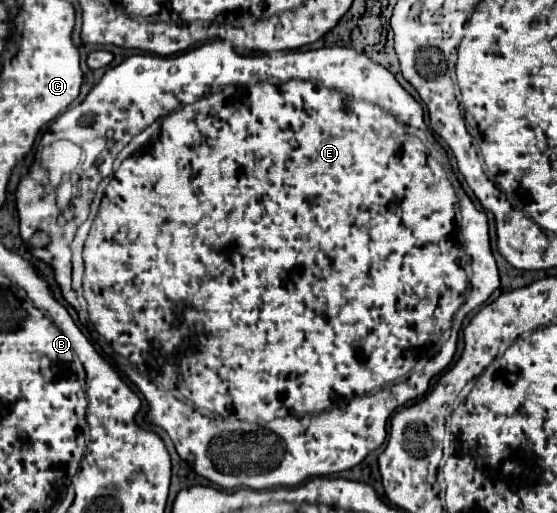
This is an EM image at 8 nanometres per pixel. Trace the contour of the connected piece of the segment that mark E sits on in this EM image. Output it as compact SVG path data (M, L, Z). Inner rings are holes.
M216 39L216 40L215 40L215 41L209 41L209 42L206 42L206 43L202 43L202 45L198 45L198 47L194 47L194 49L190 49L190 51L186 51L186 53L178 53L178 55L170 55L170 57L158 57L158 55L155 55L155 54L151 54L151 53L146 53L146 55L132 55L132 57L128 57L128 59L124 59L124 61L122 61L122 63L120 63L120 65L116 65L116 67L112 67L112 69L108 69L108 71L106 71L106 73L104 73L104 77L102 77L102 79L100 79L100 83L98 83L98 85L96 85L96 87L94 87L94 89L92 89L92 91L90 91L90 93L88 93L88 97L86 97L86 99L84 99L84 101L82 101L82 103L80 103L80 105L76 105L76 107L72 107L72 109L68 109L68 111L66 111L66 113L64 113L64 115L78 115L78 121L74 121L74 123L72 123L72 127L64 127L64 131L60 131L60 127L58 127L58 129L56 129L56 131L54 131L54 137L56 137L56 139L68 139L68 141L74 141L74 139L94 139L94 137L106 137L106 135L108 135L108 137L110 137L110 141L114 141L114 143L116 143L116 145L118 145L118 147L124 147L124 143L128 143L128 141L130 141L130 139L132 139L132 137L134 137L134 135L136 135L136 136L135 136L135 137L134 137L134 138L133 138L133 139L132 139L132 141L131 141L131 142L130 142L130 143L129 143L129 144L128 144L128 145L127 145L127 146L126 146L126 147L125 147L125 148L124 148L124 149L123 149L123 150L122 150L122 151L121 151L121 152L120 152L120 154L119 154L119 155L118 155L118 157L117 157L117 159L116 159L116 160L115 160L115 162L114 162L114 166L120 166L120 165L121 165L121 163L122 163L122 162L123 162L123 161L124 161L124 159L125 159L125 158L126 158L126 157L128 157L128 159L126 159L126 161L124 161L124 163L122 163L122 167L120 167L120 169L118 169L118 171L116 171L116 173L114 173L114 177L112 177L112 181L110 181L110 183L109 183L109 182L108 182L108 181L107 181L107 182L102 182L102 183L101 183L101 184L100 184L100 186L99 186L99 187L98 187L98 189L97 189L97 191L96 191L96 195L95 195L95 198L94 198L94 200L93 200L93 204L92 204L92 205L91 205L91 214L90 214L90 216L89 216L89 218L88 218L88 219L87 219L87 220L86 220L86 221L85 221L85 222L84 222L84 223L83 223L83 224L82 224L82 225L81 225L81 226L80 226L80 227L79 227L79 228L78 228L78 225L76 225L76 223L80 223L80 221L76 221L76 219L74 219L74 217L70 217L70 209L66 209L66 211L60 211L60 209L58 209L58 205L56 205L56 203L54 203L54 197L46 197L46 199L42 199L42 191L46 191L46 189L44 189L44 185L43 185L43 181L44 181L44 178L45 178L45 175L44 175L44 172L43 172L43 171L42 171L42 170L43 170L43 169L42 169L42 168L41 168L41 167L40 167L40 166L39 166L39 165L38 165L38 164L40 164L40 154L39 154L39 152L38 152L38 153L37 153L37 155L36 155L36 156L35 156L35 161L34 161L34 163L33 163L33 165L32 165L32 171L30 171L30 175L28 175L28 177L24 177L24 179L22 179L22 181L20 181L20 185L18 185L18 191L16 191L16 207L18 207L18 217L20 217L20 237L22 237L22 239L24 239L24 243L26 243L26 245L28 245L28 249L30 249L30 253L32 253L32 255L34 255L34 257L38 257L38 259L42 259L42 261L46 261L46 263L48 263L48 265L52 265L52 267L54 267L54 273L56 273L56 277L58 277L58 285L60 285L60 289L62 289L62 295L64 295L64 299L66 299L66 301L68 301L68 303L70 303L70 305L72 305L72 307L74 307L74 309L76 309L76 311L78 311L78 315L80 315L80 321L82 321L82 323L86 323L86 325L90 325L90 321L92 321L92 323L94 323L94 327L96 327L96 331L98 331L98 333L100 333L100 335L102 335L102 337L104 337L104 339L106 339L106 341L108 341L108 343L110 343L110 345L112 345L112 347L114 347L114 351L116 351L116 353L118 353L118 355L120 355L120 357L124 357L124 359L128 359L128 361L130 361L130 365L134 365L134 367L136 367L136 369L138 369L138 371L140 371L140 373L142 373L142 375L146 375L146 377L150 377L150 379L152 379L152 381L154 381L154 383L150 383L150 379L142 379L142 375L138 375L138 371L134 371L134 367L130 367L130 365L126 365L126 367L124 367L124 373L126 373L126 375L128 375L128 377L130 377L130 381L132 381L132 383L134 383L134 385L136 385L136 387L138 387L138 389L140 389L140 391L142 391L142 395L144 395L144 397L146 397L146 399L148 399L148 405L150 405L150 411L148 411L148 419L150 419L150 421L152 421L152 423L154 423L154 425L158 425L158 427L162 427L162 429L164 429L164 431L166 431L166 433L168 433L168 435L170 435L170 439L172 439L172 441L174 441L174 447L176 447L176 451L178 451L178 455L180 455L180 457L182 457L182 459L184 459L184 461L186 461L186 463L188 463L188 465L190 465L190 467L192 467L192 469L194 469L194 471L196 471L196 473L198 473L198 475L202 475L202 477L206 477L206 479L208 479L208 481L209 481L209 482L211 482L211 483L212 483L212 484L213 484L213 485L214 485L214 486L216 486L216 487L218 487L218 488L220 488L220 489L222 489L222 490L234 490L234 489L237 489L237 488L241 488L241 487L250 487L250 489L255 489L255 490L263 490L263 489L272 489L272 487L296 487L296 485L300 485L300 483L302 483L302 481L306 481L306 479L310 479L310 477L320 477L320 475L330 475L330 473L338 473L338 471L344 471L344 469L350 469L350 467L354 467L354 465L358 465L358 463L360 463L360 461L362 461L362 459L364 459L364 457L366 457L366 455L368 455L368 453L370 453L370 451L374 451L374 449L376 449L376 447L380 447L380 445L382 445L382 441L384 441L384 439L386 439L386 421L388 421L388 417L390 417L390 415L392 415L392 413L394 413L394 409L398 409L398 407L404 407L404 405L406 405L406 403L410 403L410 401L412 401L412 399L416 399L416 397L418 397L418 395L424 395L424 393L426 393L426 391L428 391L428 385L430 385L430 379L432 379L432 377L434 377L434 375L436 375L436 373L440 373L440 371L442 371L442 369L446 369L446 367L448 367L448 365L450 365L450 361L452 361L452 357L454 357L454 351L456 351L456 339L458 339L458 329L456 329L456 327L454 327L454 325L452 325L452 317L454 317L454 313L458 313L458 317L460 317L460 315L462 315L462 311L460 311L460 307L462 307L462 303L464 303L464 291L466 291L466 271L464 271L464 261L466 261L466 255L464 255L464 251L468 251L468 255L470 255L470 259L472 259L472 265L474 265L474 307L478 307L478 305L482 305L482 303L486 303L486 299L488 299L488 297L490 297L490 295L492 295L492 293L494 293L494 291L496 291L496 289L498 289L498 287L500 287L500 277L498 277L498 271L496 271L496 261L494 261L494 257L492 257L492 251L490 251L490 237L488 237L488 219L486 219L486 213L484 213L484 211L478 211L478 209L476 209L476 205L474 205L474 203L472 203L472 201L470 201L470 197L468 197L468 195L466 195L466 193L464 193L464 191L454 191L454 187L452 187L452 183L450 183L450 182L451 182L451 180L452 180L452 179L453 179L453 178L448 178L448 173L447 173L447 169L448 169L448 170L452 170L452 167L451 167L451 164L450 164L450 161L449 161L449 158L448 158L448 156L447 156L447 153L446 153L446 151L445 151L445 149L444 149L444 148L443 148L443 147L442 147L442 146L441 146L441 145L440 145L440 144L439 144L439 143L438 143L438 142L437 142L437 141L436 141L436 140L435 140L435 138L434 138L434 136L433 136L433 134L431 134L431 132L430 132L430 129L429 129L429 128L428 128L428 127L426 127L426 123L424 123L424 117L422 117L422 115L424 115L424 111L422 111L422 107L420 107L420 103L418 103L418 101L416 101L416 99L414 99L414 97L412 97L412 95L410 95L410 93L406 93L406 91L404 91L404 89L402 89L402 85L400 85L400 83L398 83L398 81L396 81L396 79L394 79L394 75L392 75L392 73L390 73L390 71L388 71L388 69L384 69L384 67L382 67L382 65L378 65L378 63L372 63L372 61L370 61L370 59L368 59L368 57L366 57L366 55L360 55L360 53L356 53L356 51L354 51L354 49L350 49L350 47L344 47L344 46L338 46L338 45L335 45L335 46L332 46L332 47L331 47L331 46L326 46L326 47L322 47L322 49L316 49L316 50L308 50L308 51L302 51L302 50L294 50L294 51L292 51L292 52L291 52L291 51L279 51L279 52L274 52L274 53L267 53L267 54L256 54L256 53L255 53L255 55L248 55L248 57L246 57L246 55L238 55L238 53L236 53L236 51L234 51L234 49L233 49L233 47L231 47L231 46L230 46L230 45L229 45L229 44L228 44L228 43L226 43L226 42L225 42L225 41L222 41L222 40L220 40L220 39ZM460 207L462 207L462 237L464 237L464 249L462 249L462 243L460 243L460 231L458 231L458 223L460 223L460 221L458 221L458 219L460 219ZM36 231L40 231L40 233L44 233L44 235L46 235L46 243L44 243L44 245L36 245L36 243L34 243L34 235L36 235ZM450 327L452 327L452 335L450 335L450 339L448 339L448 341L444 341L444 345L440 345L440 349L438 349L438 351L436 351L436 353L434 353L434 347L436 347L436 345L438 345L438 341L440 341L440 337L442 337L442 333L444 333L444 331L446 331L446 329L450 329ZM234 419L238 419L238 420L239 420L239 422L242 422L242 424L244 424L244 425L245 425L245 424L246 424L246 428L244 428L244 425L234 425L234 424L233 424L233 423L234 423ZM274 419L278 419L278 427L260 427L260 425L264 425L264 423L270 423L270 421L274 421ZM250 423L256 423L256 425L258 425L258 427L260 427L260 429L247 429L247 428L248 428L248 427L247 427L247 425L248 425L248 424L250 424Z

